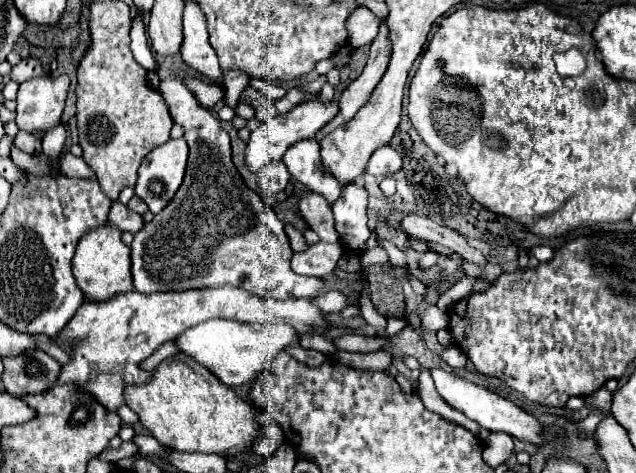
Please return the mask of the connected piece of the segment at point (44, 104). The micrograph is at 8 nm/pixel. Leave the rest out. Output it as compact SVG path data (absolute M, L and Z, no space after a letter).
M35 77L21 83L17 93L17 125L29 133L53 129L61 121L69 77Z

